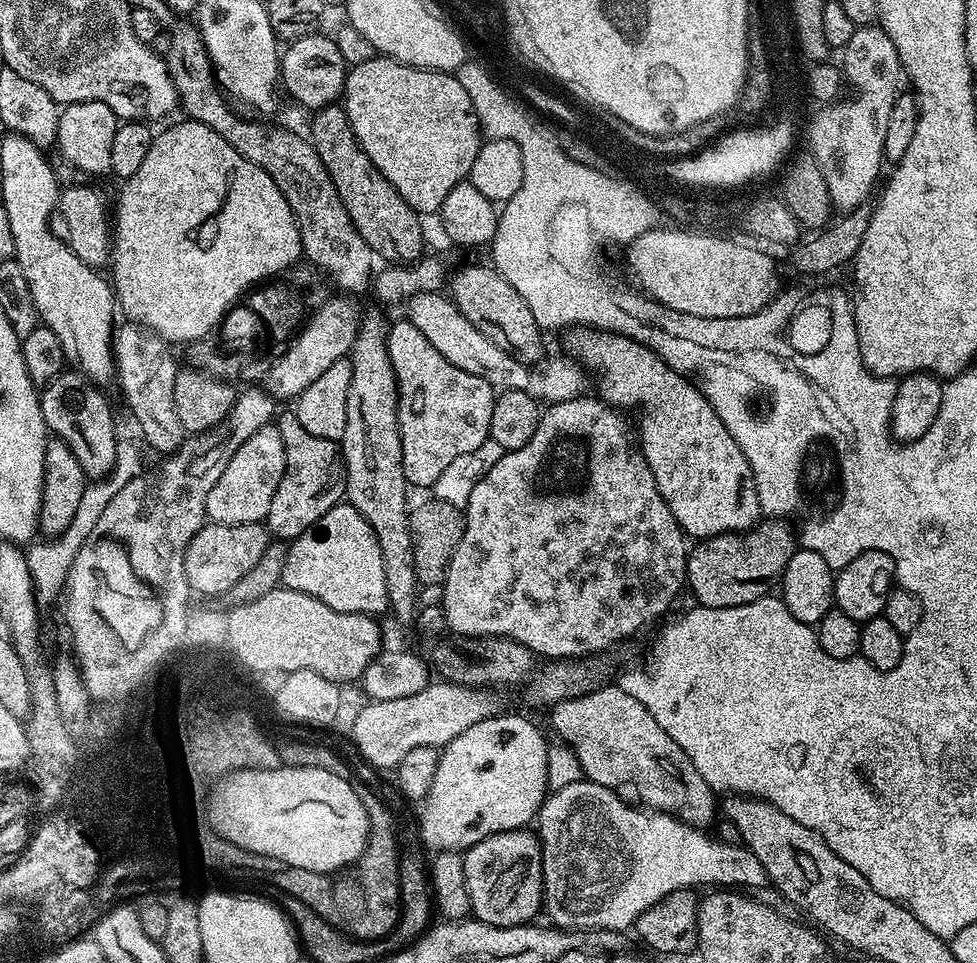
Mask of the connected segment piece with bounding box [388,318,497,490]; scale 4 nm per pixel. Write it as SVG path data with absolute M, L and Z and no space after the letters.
M406 318L394 323L388 329L388 357L390 366L396 375L396 417L400 427L402 442L402 466L404 476L409 485L416 484L424 490L431 489L437 478L454 462L454 458L462 458L462 454L470 454L470 450L478 450L482 442L490 439L490 414L494 414L494 402L497 393L482 378L474 374L466 374L466 370L458 370L458 366L450 366L430 342L422 335L422 330L414 326Z

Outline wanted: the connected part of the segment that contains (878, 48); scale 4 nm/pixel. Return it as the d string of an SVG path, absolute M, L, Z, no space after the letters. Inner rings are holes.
M879 26L871 28L857 28L856 36L850 38L850 42L842 49L844 64L842 72L849 85L856 84L856 97L853 100L847 98L839 102L833 102L821 107L815 113L816 121L808 132L808 140L811 151L815 153L817 162L820 164L821 174L829 187L829 198L831 203L841 208L840 212L847 214L852 209L863 205L871 194L876 179L880 176L880 164L885 163L884 143L886 142L886 126L890 123L890 110L894 110L894 102L898 95L900 80L902 84L902 65L894 42L885 34L884 29Z

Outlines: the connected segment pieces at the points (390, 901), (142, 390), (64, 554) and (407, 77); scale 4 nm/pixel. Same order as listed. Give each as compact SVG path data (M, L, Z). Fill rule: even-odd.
M362 782L356 784L358 798L366 806L368 815L368 844L364 853L353 862L346 864L336 872L315 872L285 866L281 873L274 876L274 882L284 891L287 898L298 898L298 902L306 902L318 918L326 921L331 928L337 928L345 936L351 936L361 942L379 942L395 933L396 925L400 923L400 846L398 843L398 820L392 817L392 812L367 788Z
M124 322L124 325L115 329L112 338L112 357L116 359L115 383L120 383L120 392L124 395L124 400L128 403L128 408L132 411L132 416L136 419L136 424L140 427L140 432L144 435L144 440L152 448L164 452L160 454L171 454L185 443L186 433L182 422L178 422L178 410L174 410L174 382L178 365L172 357L169 341L161 336L155 335L146 328L141 328L139 324Z
M128 440L117 441L115 464L111 472L107 477L85 485L81 501L78 502L77 511L74 513L73 521L70 522L66 530L58 537L42 541L44 542L42 544L33 543L27 547L25 553L27 568L30 570L37 605L44 606L44 604L50 604L61 597L64 585L67 584L70 566L73 565L74 558L77 557L79 550L86 542L86 538L94 530L95 523L102 516L111 498L114 498L114 494L122 490L126 483L139 476L143 470L144 465L142 465L142 454L139 448Z
M377 54L370 62L354 64L347 69L342 107L370 163L417 214L439 213L442 202L446 202L446 194L467 181L470 166L474 166L474 158L478 158L482 133L470 97L453 73L412 68Z

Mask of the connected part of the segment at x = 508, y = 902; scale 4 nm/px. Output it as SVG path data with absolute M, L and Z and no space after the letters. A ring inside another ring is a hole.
M516 828L512 832L499 832L493 836L482 838L482 842L478 842L473 848L467 849L463 853L464 857L464 873L466 874L466 888L470 894L472 902L471 915L477 920L481 920L483 924L490 926L502 926L503 928L513 928L519 924L527 924L535 921L536 915L541 915L542 905L544 902L544 861L540 859L540 837L535 831L525 830L524 828Z

